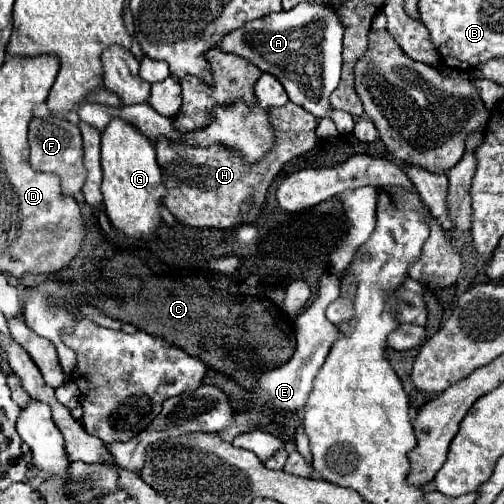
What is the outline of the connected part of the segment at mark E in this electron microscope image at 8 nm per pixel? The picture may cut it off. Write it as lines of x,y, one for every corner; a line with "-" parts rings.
324,275
318,281
318,297
314,299
314,303
296,319
296,351
292,355
292,359
288,363
284,363
282,367
276,367
272,371
264,371
264,375
258,377
258,383
254,387
254,397
250,399
250,407
244,413
236,413
234,423
228,429
222,429
218,435
224,441
232,441
236,435
242,435
246,431
256,429
258,425
264,425
266,413
274,415
274,413
298,413
304,409
306,399
312,391
314,379
332,347
332,343
338,339
338,331
336,325
332,325
326,319
326,307
340,295
340,279
336,275

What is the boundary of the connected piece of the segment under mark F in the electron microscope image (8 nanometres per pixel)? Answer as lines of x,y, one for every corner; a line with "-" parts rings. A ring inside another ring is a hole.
44,117
44,119
32,119
30,121
30,165
36,171
56,173
62,179
62,191
68,195
78,195
84,181
86,181
86,169
84,169
84,151
82,151
82,135
76,125
72,125
66,119
58,117

